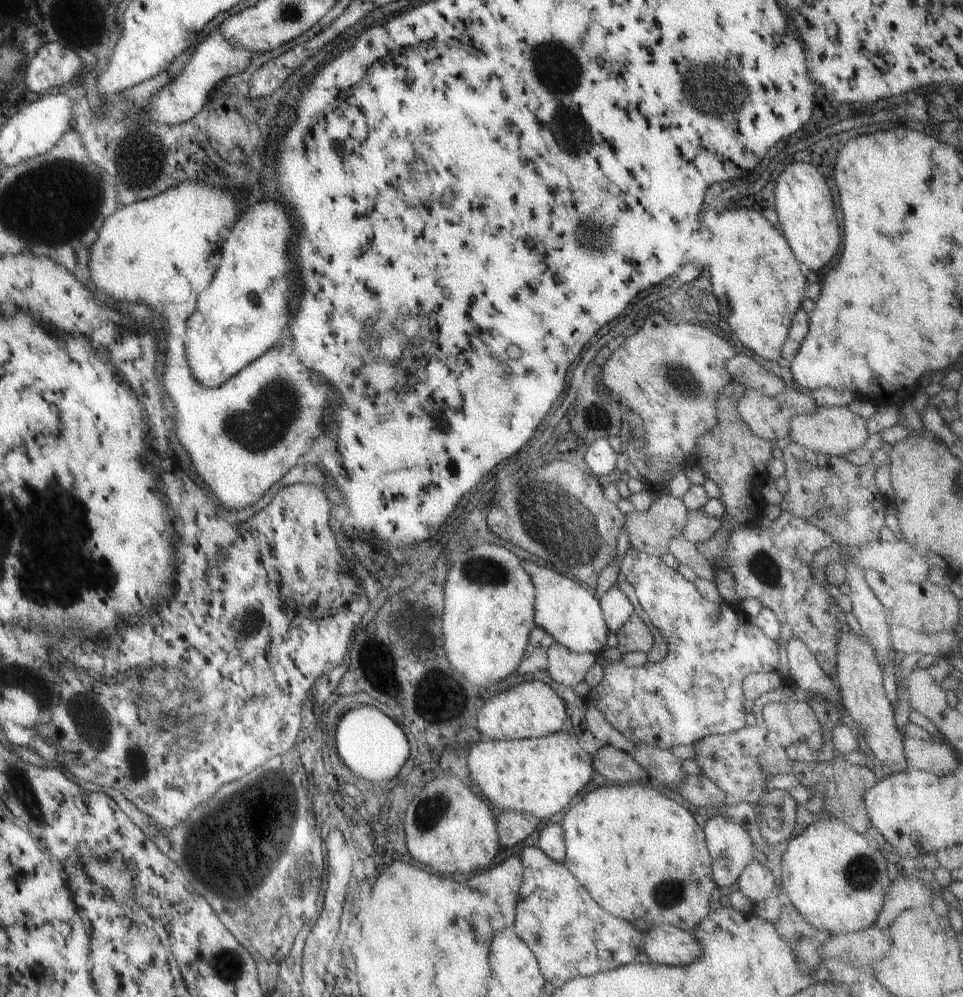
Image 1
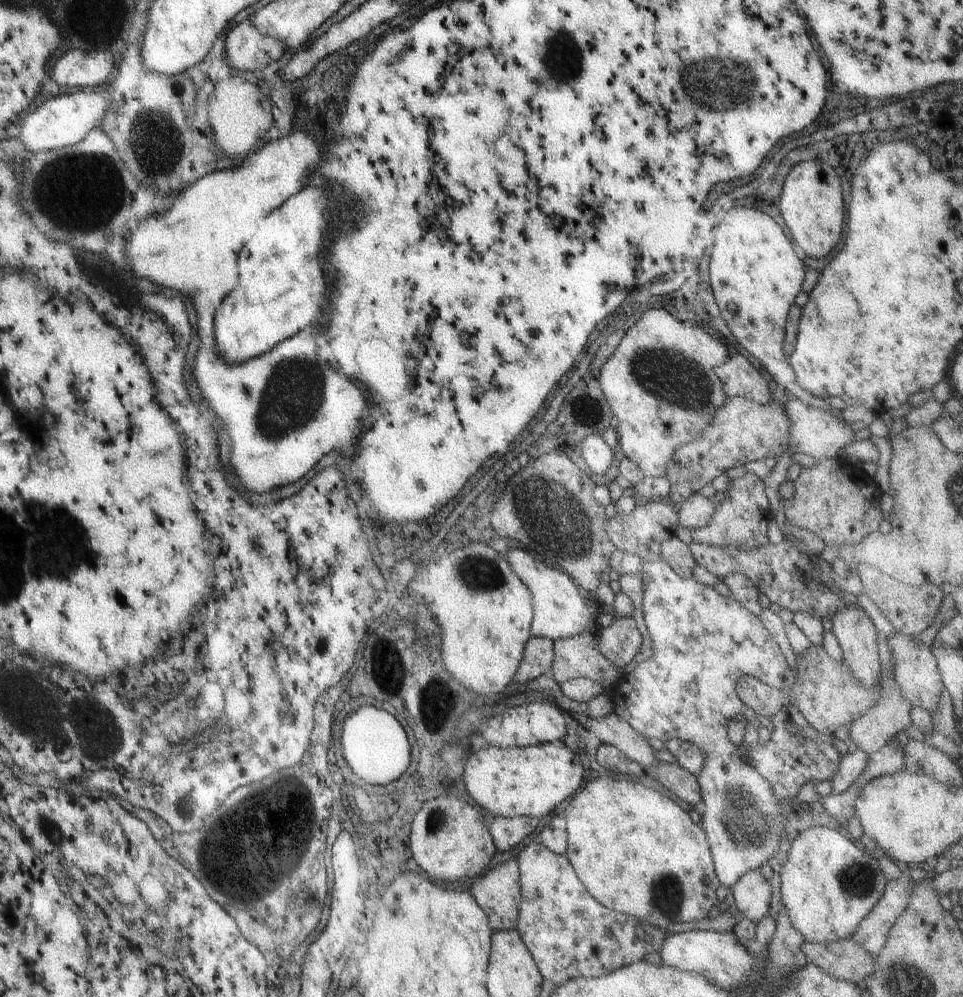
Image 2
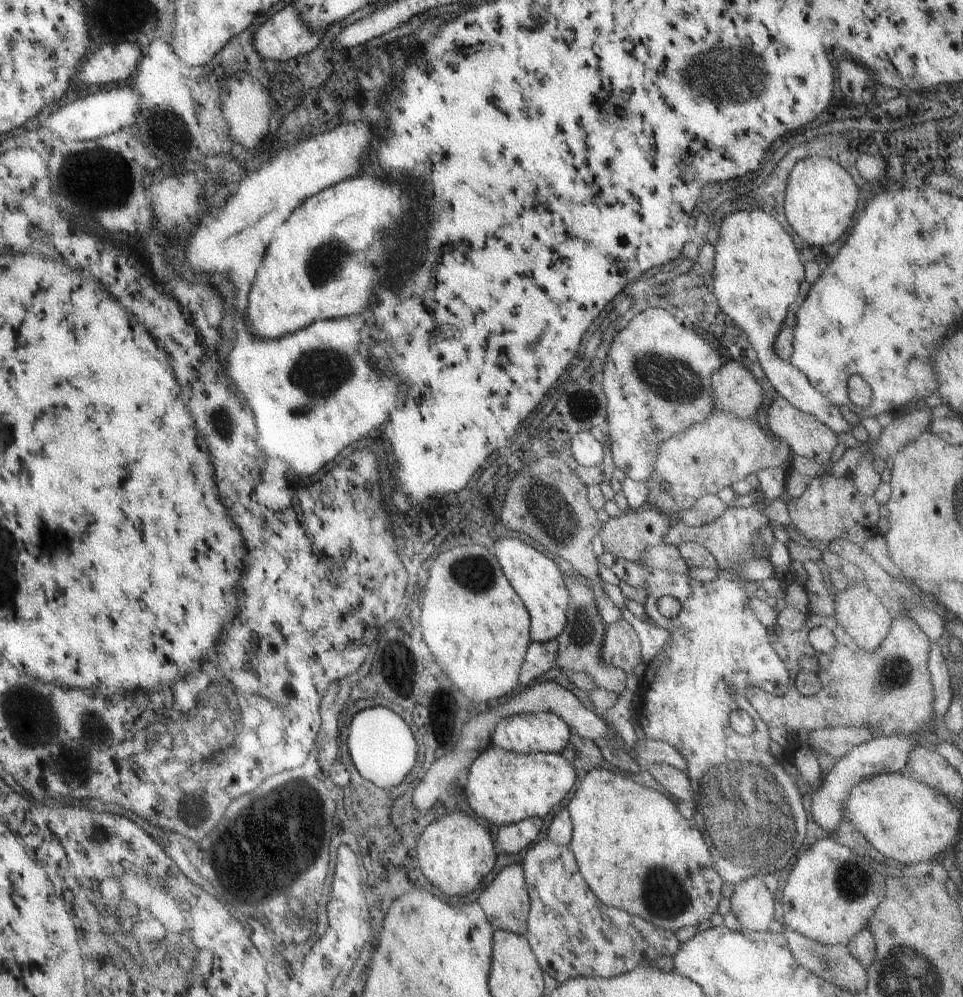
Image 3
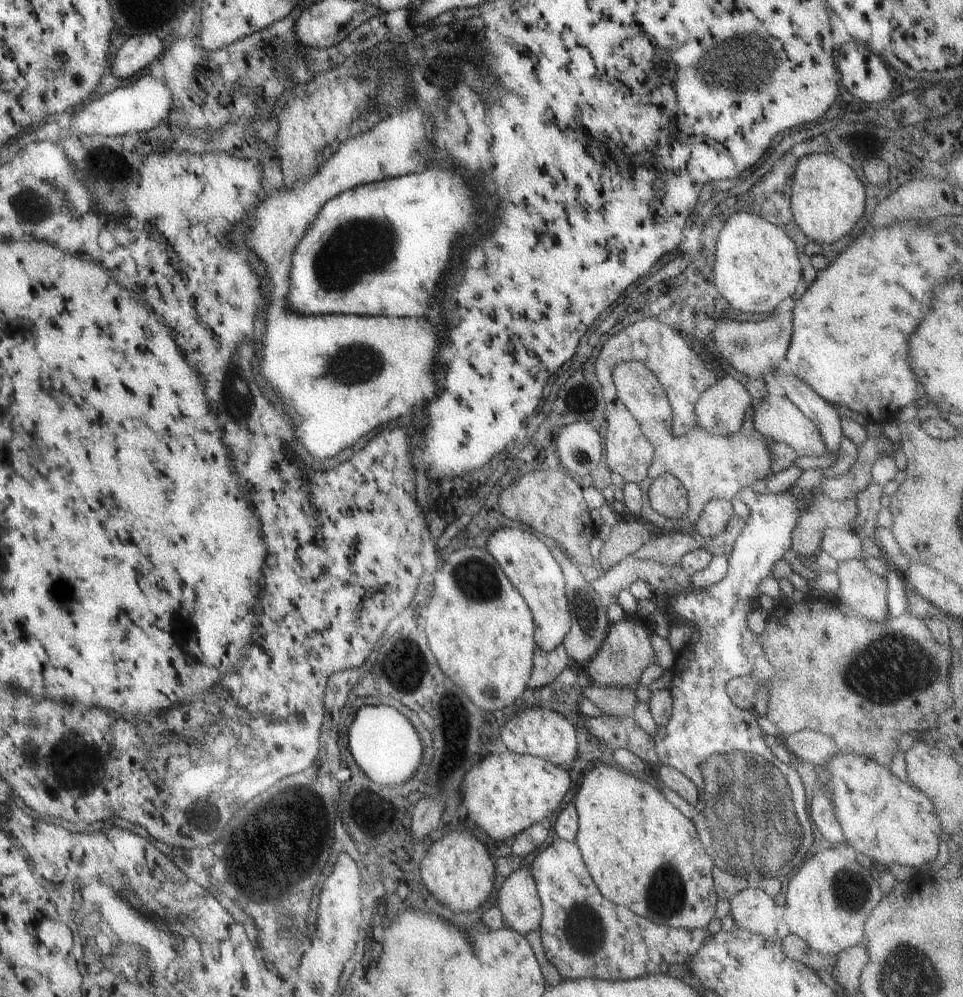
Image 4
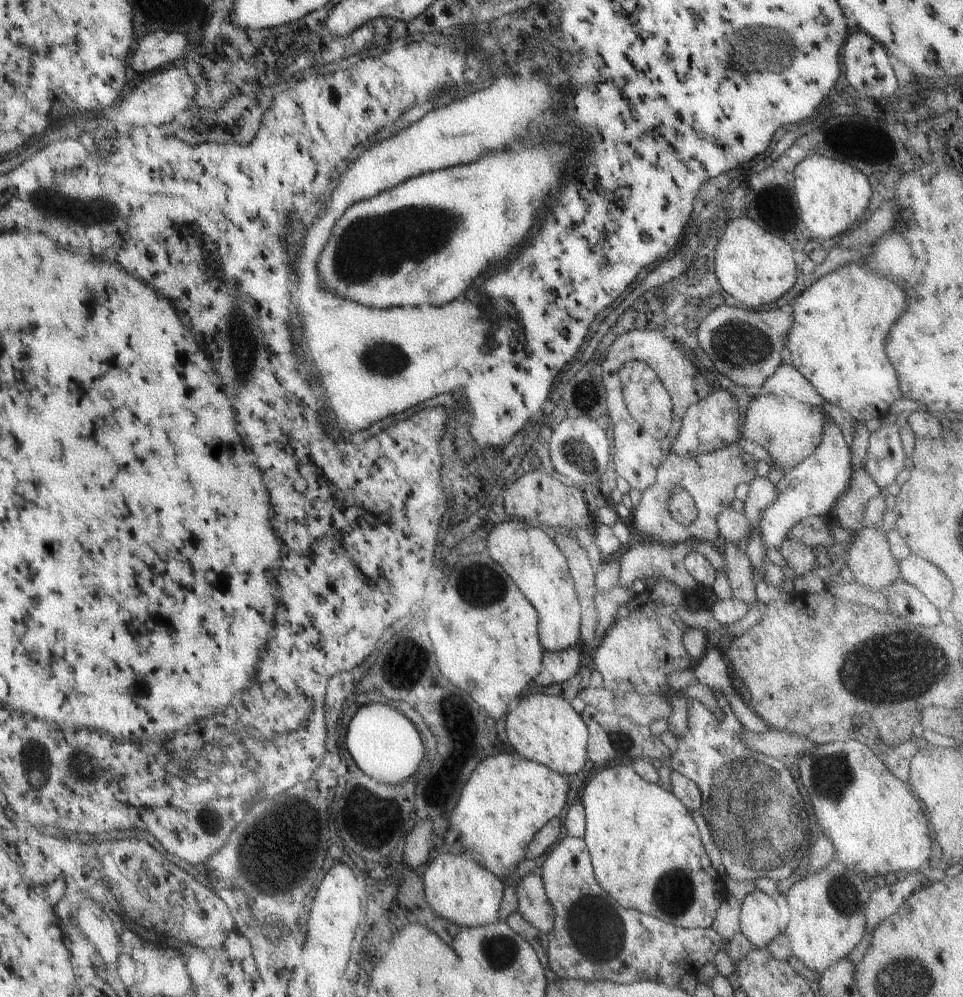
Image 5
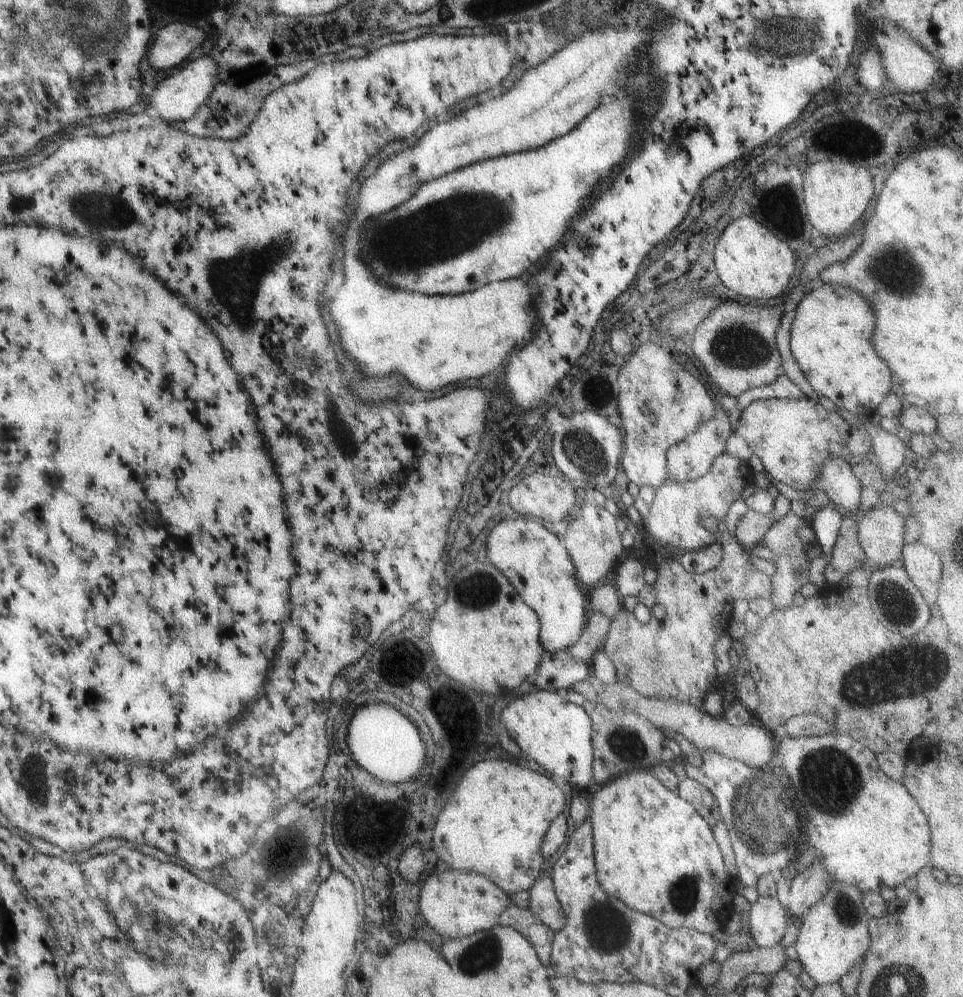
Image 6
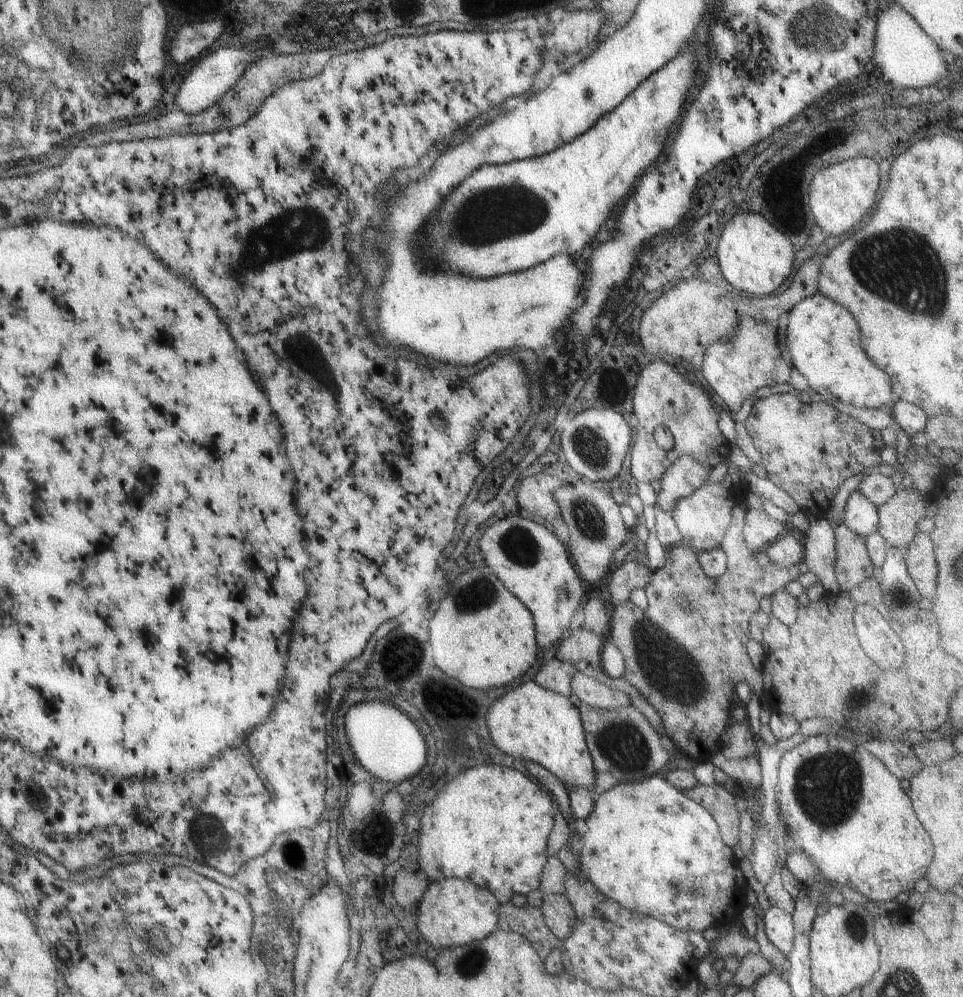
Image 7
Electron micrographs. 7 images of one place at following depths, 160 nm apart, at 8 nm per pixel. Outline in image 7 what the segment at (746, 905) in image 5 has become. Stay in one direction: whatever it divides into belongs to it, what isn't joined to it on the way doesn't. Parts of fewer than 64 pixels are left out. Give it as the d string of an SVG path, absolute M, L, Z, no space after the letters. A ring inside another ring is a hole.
M771 905L761 917L765 936L775 948L786 955L792 947L794 928L790 914Z

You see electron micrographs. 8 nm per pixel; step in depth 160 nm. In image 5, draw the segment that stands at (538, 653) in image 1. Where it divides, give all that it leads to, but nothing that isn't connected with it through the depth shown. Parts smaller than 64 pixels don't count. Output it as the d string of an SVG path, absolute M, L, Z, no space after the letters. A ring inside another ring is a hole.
M569 647L557 652L543 651L539 672L532 683L541 686L551 686L566 682L579 670L579 648Z

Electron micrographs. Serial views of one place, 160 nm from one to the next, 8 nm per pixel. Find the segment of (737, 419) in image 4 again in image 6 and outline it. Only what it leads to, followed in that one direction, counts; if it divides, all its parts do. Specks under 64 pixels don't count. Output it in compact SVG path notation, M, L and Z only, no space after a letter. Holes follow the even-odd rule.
M723 406L708 421L700 423L692 432L687 433L678 443L672 444L666 452L666 478L674 481L694 481L703 476L711 466L713 459L721 455L727 437L732 433L731 424Z

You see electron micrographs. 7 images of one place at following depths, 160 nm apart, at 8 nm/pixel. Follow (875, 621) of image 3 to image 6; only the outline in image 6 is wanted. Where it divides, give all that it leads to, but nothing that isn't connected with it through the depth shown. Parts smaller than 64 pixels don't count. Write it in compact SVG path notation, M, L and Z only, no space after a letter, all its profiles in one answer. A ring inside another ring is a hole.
M891 506L871 507L857 518L857 536L865 561L872 564L872 570L893 564L900 558L903 543L903 524L905 517Z

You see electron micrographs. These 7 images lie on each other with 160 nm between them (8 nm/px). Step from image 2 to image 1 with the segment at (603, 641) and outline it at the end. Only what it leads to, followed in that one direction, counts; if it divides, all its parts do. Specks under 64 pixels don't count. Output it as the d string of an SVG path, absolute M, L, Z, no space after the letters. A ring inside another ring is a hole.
M632 613L627 621L619 628L617 637L617 649L622 654L632 651L641 653L650 650L653 643L653 636L649 632L649 628L641 622L637 614Z

